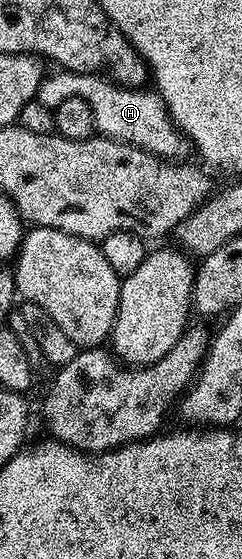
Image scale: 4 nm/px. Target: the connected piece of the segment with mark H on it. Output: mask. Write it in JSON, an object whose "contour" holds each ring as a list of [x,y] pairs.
{"contour":[[[53,71],[42,81],[35,98],[43,107],[54,109],[63,103],[63,99],[78,97],[91,107],[91,115],[95,115],[95,127],[102,137],[111,141],[122,141],[136,149],[147,151],[165,161],[184,162],[188,153],[194,152],[195,146],[171,119],[167,107],[155,91],[148,93],[148,88],[128,89],[125,85],[117,85],[114,81],[95,73],[70,73]]]}

